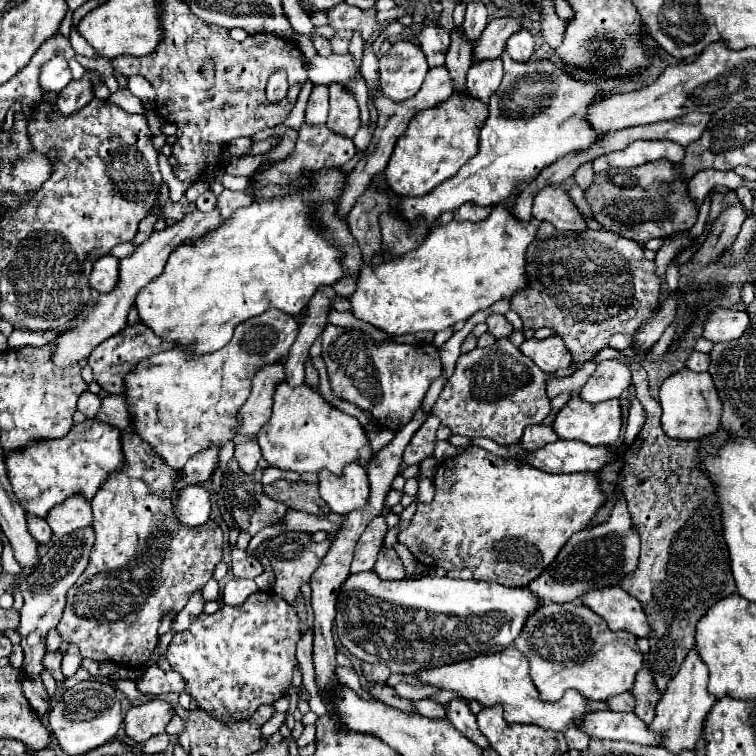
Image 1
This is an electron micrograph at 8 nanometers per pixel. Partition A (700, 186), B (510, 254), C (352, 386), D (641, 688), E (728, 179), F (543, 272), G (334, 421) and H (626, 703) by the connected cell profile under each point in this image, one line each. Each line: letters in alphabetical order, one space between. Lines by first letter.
A E
B
C
D
F
G
H

